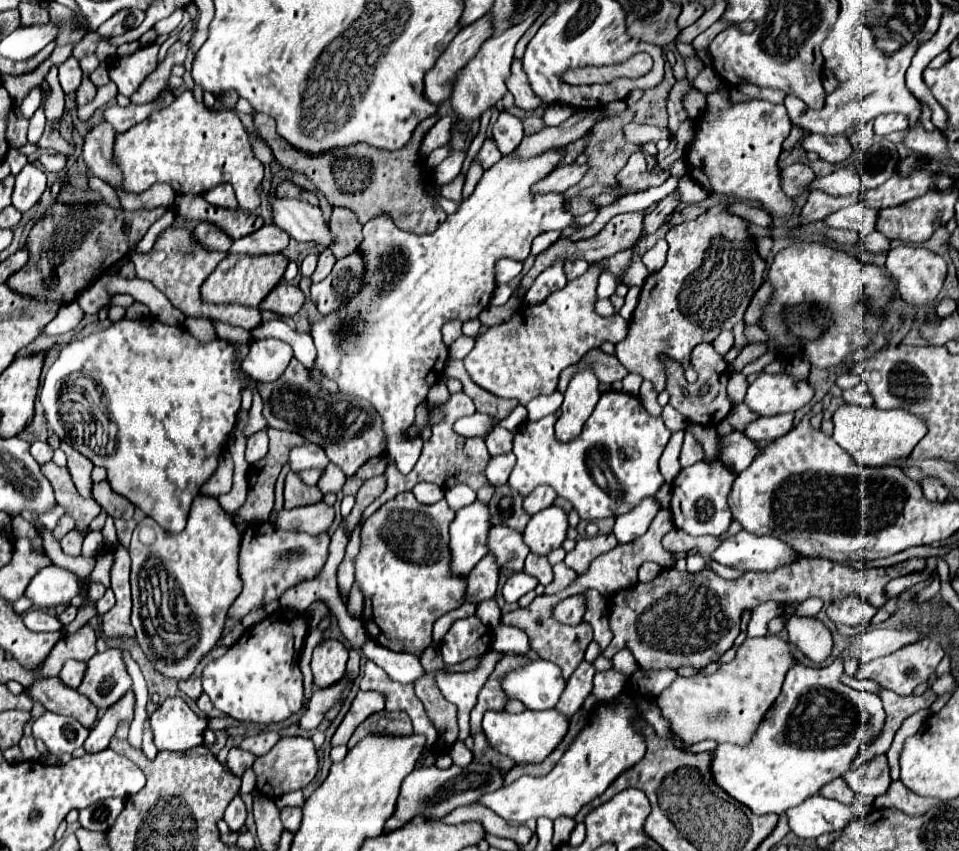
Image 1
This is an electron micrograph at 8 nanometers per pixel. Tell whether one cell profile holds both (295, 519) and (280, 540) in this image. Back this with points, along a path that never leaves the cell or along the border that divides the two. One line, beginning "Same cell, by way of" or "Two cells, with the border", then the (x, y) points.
Two cells, with the border (273, 522), (273, 524), (276, 527), (279, 527), (280, 529), (304, 532), (308, 535), (313, 536), (319, 535), (320, 533), (328, 532)

